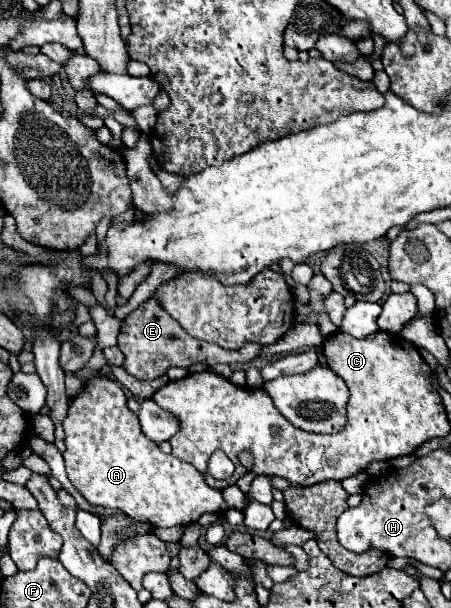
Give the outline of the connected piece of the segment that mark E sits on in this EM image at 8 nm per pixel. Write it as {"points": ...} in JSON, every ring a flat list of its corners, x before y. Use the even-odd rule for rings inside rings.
{"points":[[148,299,146,303,142,303,136,311,132,311,124,319,120,333,118,333,118,347,122,349,122,353,126,357,124,369,130,375,134,375,136,379,156,379,156,377,164,375,170,367,190,367,194,363,206,363,206,365,240,363,240,365,246,365,260,353,262,345,248,343,238,351,226,351,226,349,220,349,216,343,194,339,180,327,180,323,170,319,170,315,156,303,156,299]]}

